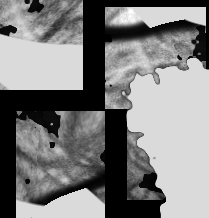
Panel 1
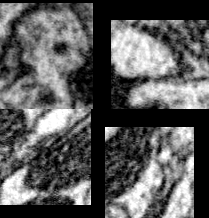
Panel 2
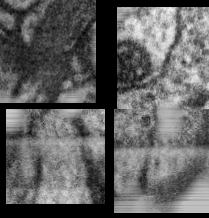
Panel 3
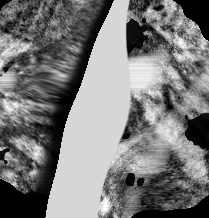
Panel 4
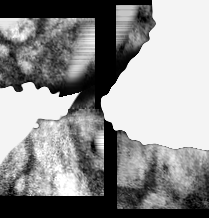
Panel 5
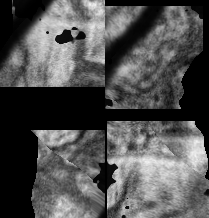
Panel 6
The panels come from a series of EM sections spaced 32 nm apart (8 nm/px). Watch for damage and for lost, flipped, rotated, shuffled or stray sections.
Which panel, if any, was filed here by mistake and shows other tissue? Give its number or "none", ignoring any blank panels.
2

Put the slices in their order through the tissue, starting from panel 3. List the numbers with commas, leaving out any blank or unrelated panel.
3, 5, 6, 1, 4

